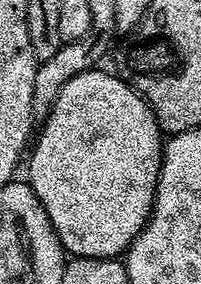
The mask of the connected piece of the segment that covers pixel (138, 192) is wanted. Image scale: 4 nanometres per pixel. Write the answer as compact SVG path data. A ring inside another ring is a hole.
M100 70L83 71L78 73L78 77L70 77L70 81L66 81L66 85L62 85L62 93L58 93L48 118L43 120L41 127L44 128L41 131L39 128L34 139L34 146L26 159L26 167L28 163L28 176L26 176L28 186L32 188L38 201L42 201L42 209L46 209L46 213L50 217L50 225L56 231L61 247L69 256L78 259L115 259L127 252L134 240L140 236L140 230L148 224L148 218L152 216L152 206L154 205L158 173L160 172L162 132L156 123L154 113L148 108L148 103L140 96L140 92L132 88L129 83L125 83L119 74L107 75L106 72Z

